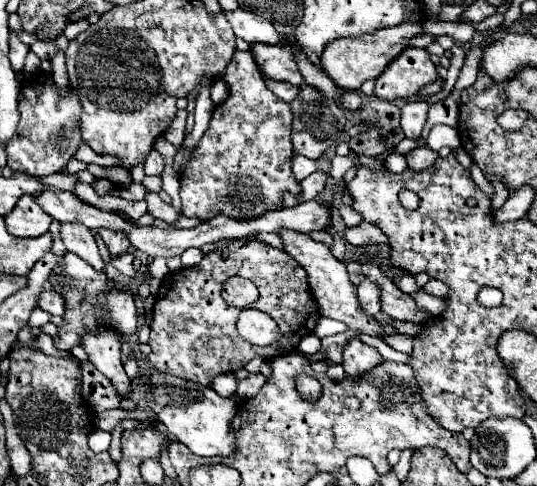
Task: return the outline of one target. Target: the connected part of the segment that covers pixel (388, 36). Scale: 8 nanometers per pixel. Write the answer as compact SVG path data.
M404 22L394 28L380 28L372 34L364 34L358 38L336 38L328 42L320 56L322 70L330 74L332 80L336 80L336 86L342 90L360 90L362 82L370 78L378 78L382 70L408 46L408 40L422 32L422 26L416 22Z

